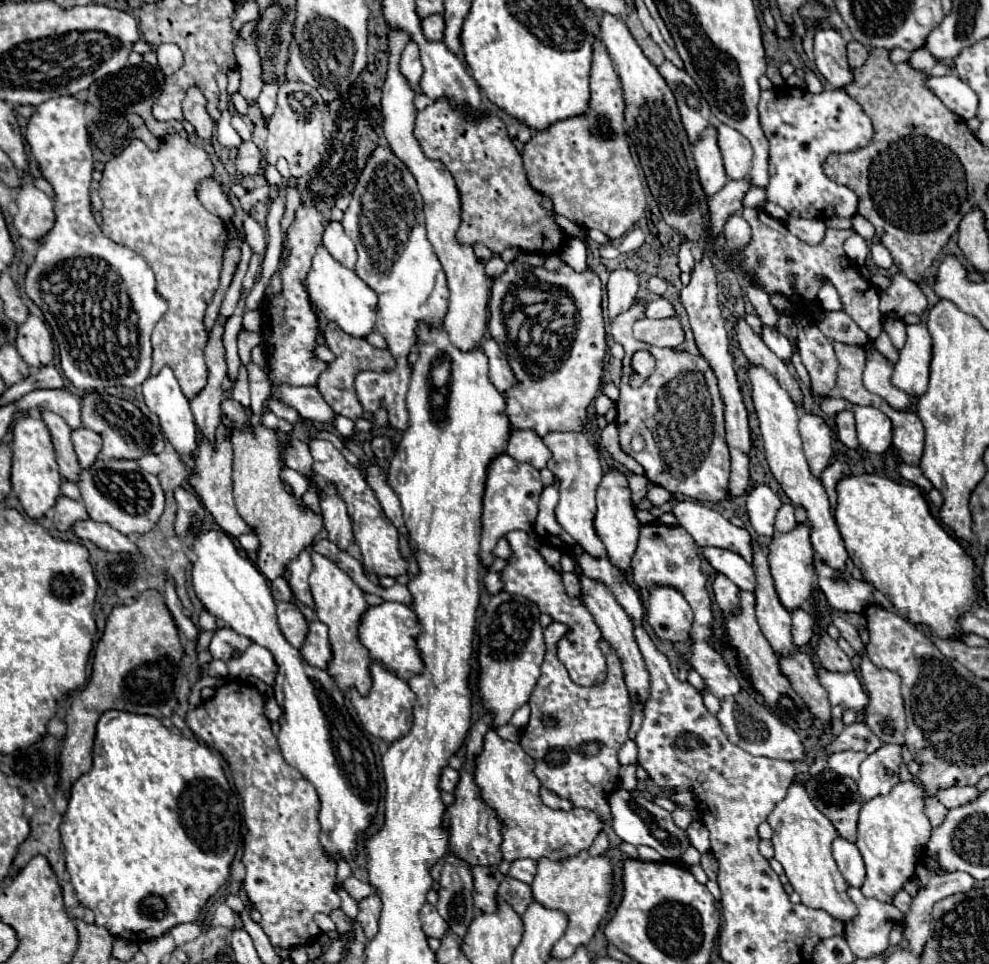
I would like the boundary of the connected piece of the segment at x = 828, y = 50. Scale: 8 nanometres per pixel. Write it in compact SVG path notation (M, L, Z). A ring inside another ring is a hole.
M833 29L815 35L815 67L837 89L853 83L853 73L847 61L847 41Z

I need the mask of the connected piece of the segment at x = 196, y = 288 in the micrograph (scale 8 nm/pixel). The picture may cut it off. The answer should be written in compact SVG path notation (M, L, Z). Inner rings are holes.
M167 135L161 141L159 151L151 151L145 147L143 141L133 139L129 147L125 147L117 157L113 157L103 171L99 195L103 199L103 233L125 245L135 249L153 269L159 293L169 301L169 311L163 319L155 325L151 343L153 343L153 369L151 375L157 375L163 365L171 367L181 389L187 399L195 399L207 383L207 365L203 349L209 339L209 331L203 325L203 315L207 303L213 299L215 289L219 287L219 273L221 273L221 253L223 253L223 235L225 223L211 215L197 199L195 189L199 179L213 173L213 163L207 151L195 143L191 143L183 135Z

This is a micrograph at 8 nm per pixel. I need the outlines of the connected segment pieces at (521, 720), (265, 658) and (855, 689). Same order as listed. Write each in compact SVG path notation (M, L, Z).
M525 703L521 709L515 711L515 715L511 719L511 725L517 727L517 729L525 729L527 723L529 723L529 715L531 715L531 707Z
M253 643L243 653L243 657L229 659L227 667L229 667L229 675L239 681L245 681L247 677L257 677L263 683L267 683L269 687L273 687L275 679L277 679L277 663L275 663L271 651L257 643Z
M825 669L817 671L821 685L829 693L831 705L851 709L855 715L865 715L869 709L869 695L861 687L855 673L831 673Z

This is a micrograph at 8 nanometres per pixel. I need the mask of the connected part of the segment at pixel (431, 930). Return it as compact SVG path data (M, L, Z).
M425 903L425 907L421 909L421 923L423 923L423 931L427 937L437 937L443 939L445 931L447 931L447 923L445 919L437 913L435 905Z

